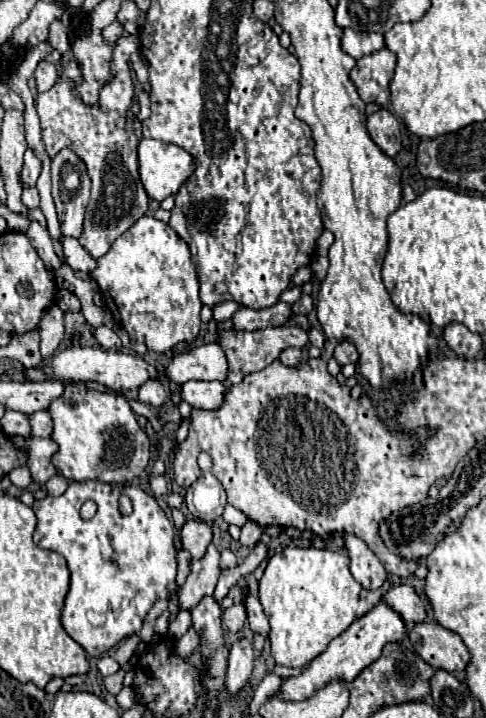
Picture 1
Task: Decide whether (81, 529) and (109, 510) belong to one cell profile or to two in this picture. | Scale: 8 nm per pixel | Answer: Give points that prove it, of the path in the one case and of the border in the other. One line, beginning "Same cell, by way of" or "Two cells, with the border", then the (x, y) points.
Same cell, by way of (100, 528), (103, 517)

